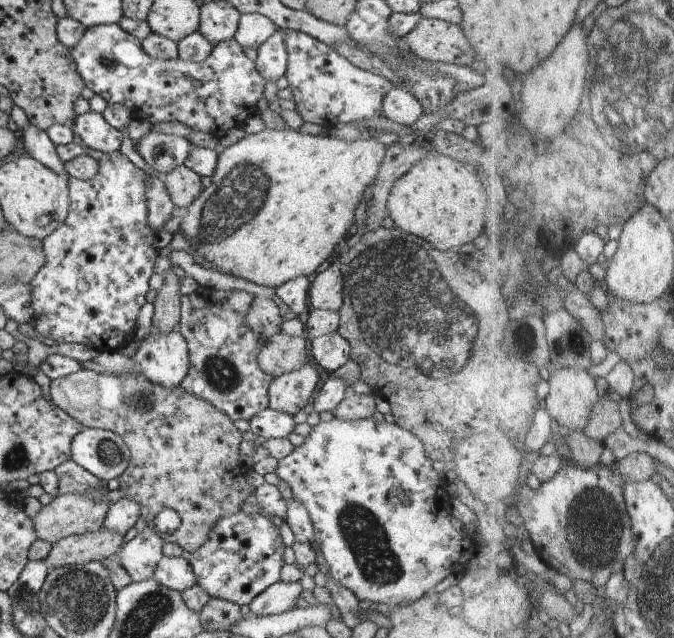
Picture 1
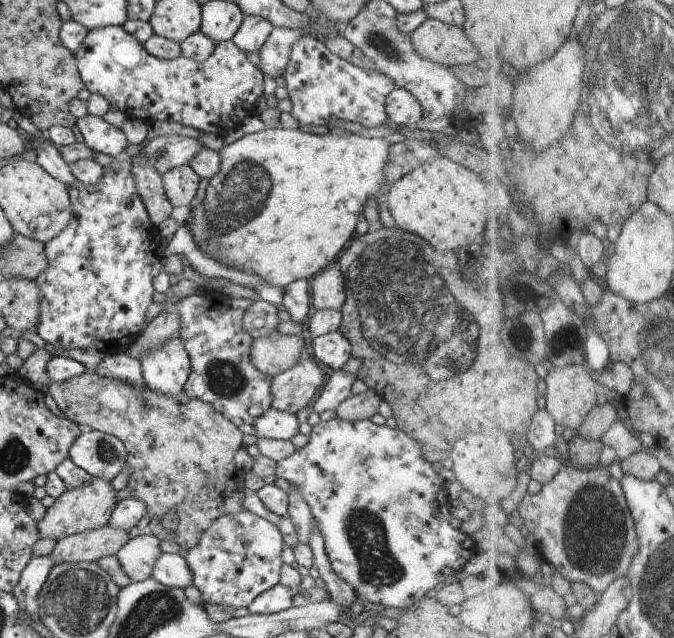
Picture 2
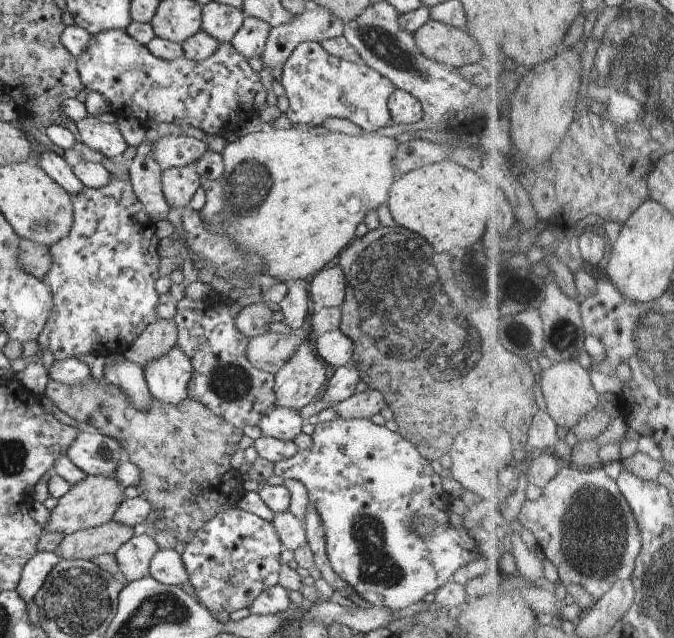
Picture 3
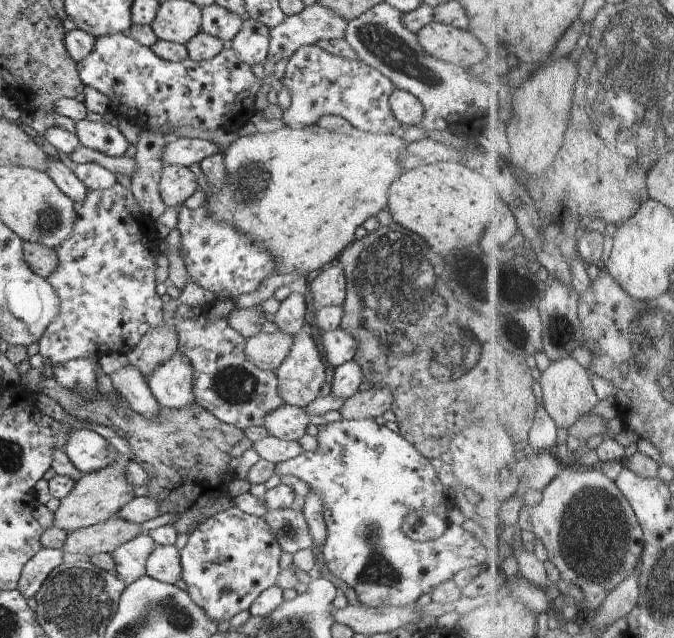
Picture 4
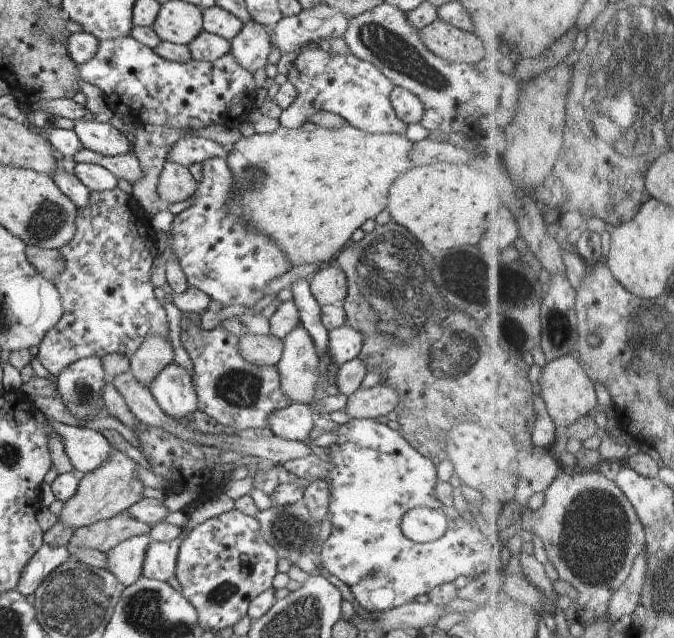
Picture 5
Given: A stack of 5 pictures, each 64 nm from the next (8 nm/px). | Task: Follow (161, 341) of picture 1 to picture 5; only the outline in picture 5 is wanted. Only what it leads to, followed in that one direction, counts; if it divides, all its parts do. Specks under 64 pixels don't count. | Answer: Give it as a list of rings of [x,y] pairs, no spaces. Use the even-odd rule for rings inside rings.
[[[172,362],[152,382],[151,394],[160,409],[168,416],[192,425],[198,410],[198,396],[193,378],[186,368]]]

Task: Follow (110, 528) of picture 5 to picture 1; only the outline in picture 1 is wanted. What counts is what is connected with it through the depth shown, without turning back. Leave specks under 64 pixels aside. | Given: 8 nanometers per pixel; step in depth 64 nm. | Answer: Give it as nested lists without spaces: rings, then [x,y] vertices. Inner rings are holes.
[[[100,528],[94,532],[67,536],[52,545],[44,562],[48,568],[68,565],[85,565],[92,561],[103,561],[124,545],[124,535]]]

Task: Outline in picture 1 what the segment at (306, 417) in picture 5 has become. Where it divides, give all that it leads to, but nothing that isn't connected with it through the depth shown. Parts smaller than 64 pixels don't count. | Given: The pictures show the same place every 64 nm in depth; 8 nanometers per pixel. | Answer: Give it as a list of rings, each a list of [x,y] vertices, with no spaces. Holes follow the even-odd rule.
[[[270,407],[261,410],[249,420],[250,431],[256,436],[264,436],[266,439],[286,439],[293,432],[296,424],[293,415],[289,415]]]

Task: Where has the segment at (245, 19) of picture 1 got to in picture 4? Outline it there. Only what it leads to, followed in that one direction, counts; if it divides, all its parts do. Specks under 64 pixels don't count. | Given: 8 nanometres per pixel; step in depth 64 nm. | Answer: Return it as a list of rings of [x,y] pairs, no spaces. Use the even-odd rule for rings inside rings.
[[[248,18],[229,45],[248,66],[263,64],[269,51],[269,28],[258,20]]]

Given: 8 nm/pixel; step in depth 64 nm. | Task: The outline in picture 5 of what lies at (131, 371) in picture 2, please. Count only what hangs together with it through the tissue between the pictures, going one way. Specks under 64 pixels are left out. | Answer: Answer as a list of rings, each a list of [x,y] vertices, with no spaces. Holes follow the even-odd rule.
[[[131,371],[122,372],[111,379],[118,392],[124,397],[126,405],[132,412],[132,415],[144,426],[148,428],[160,428],[172,434],[172,436],[178,436],[182,440],[188,440],[194,444],[202,444],[202,446],[208,446],[210,448],[218,448],[222,452],[227,451],[236,451],[241,453],[244,456],[254,456],[259,457],[261,460],[271,460],[275,464],[283,464],[292,460],[306,458],[313,454],[312,448],[307,446],[304,441],[290,441],[284,440],[280,437],[274,436],[264,436],[257,440],[249,440],[244,437],[238,436],[224,436],[221,433],[219,434],[206,434],[205,432],[196,430],[192,425],[184,424],[179,420],[172,418],[171,416],[166,415],[158,406],[158,402],[154,399],[154,396],[151,394],[151,391],[140,384],[138,380],[134,380],[134,376]]]

